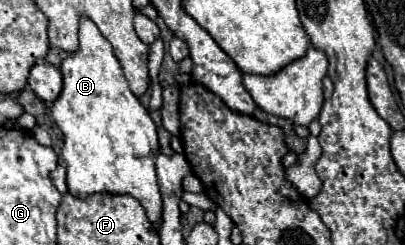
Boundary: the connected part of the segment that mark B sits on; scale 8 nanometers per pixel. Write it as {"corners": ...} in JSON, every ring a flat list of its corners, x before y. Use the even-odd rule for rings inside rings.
{"corners":[[88,18,80,22,80,50,62,66,64,88,52,106,52,118,64,134,60,156,66,162,66,184,74,198,90,194,130,194,136,198,154,228,162,222,162,196,154,158,160,150,158,134,148,110,130,92,110,42]]}

